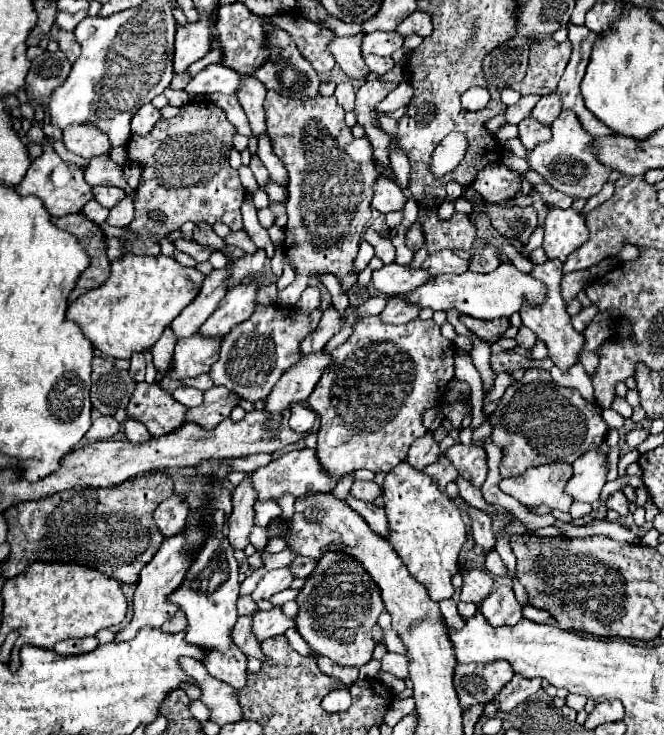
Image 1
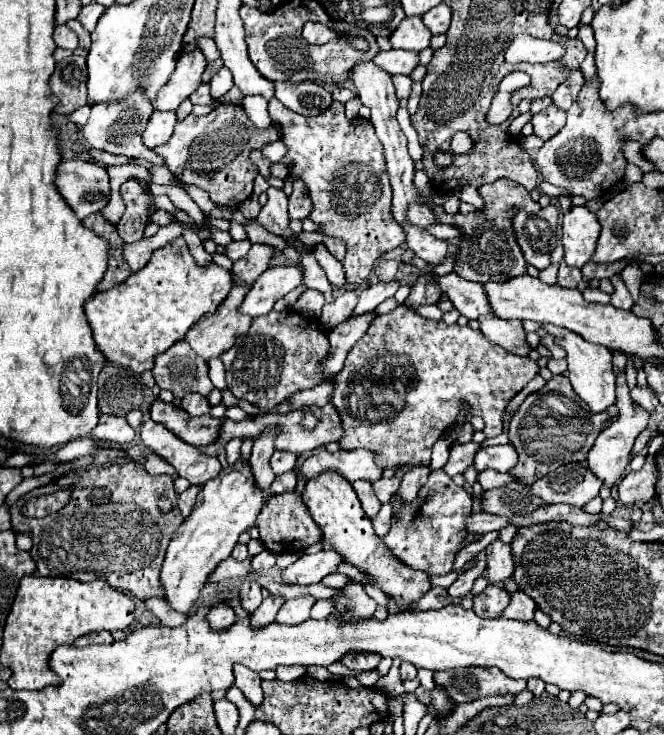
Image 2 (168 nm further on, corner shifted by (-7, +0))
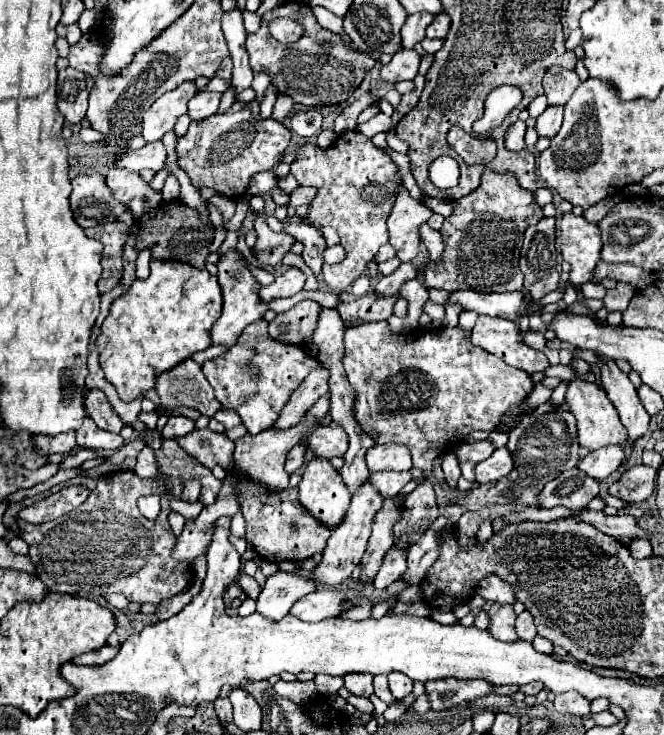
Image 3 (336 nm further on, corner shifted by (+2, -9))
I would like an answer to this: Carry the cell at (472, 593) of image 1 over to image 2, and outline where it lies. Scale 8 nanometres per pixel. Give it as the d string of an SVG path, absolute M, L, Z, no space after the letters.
M488 585L482 595L474 597L474 611L486 619L500 617L502 611L508 607L508 601L510 595L504 591L502 585Z

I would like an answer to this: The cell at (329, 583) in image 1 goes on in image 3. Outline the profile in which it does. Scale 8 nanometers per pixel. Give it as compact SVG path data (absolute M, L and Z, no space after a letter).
M347 674L343 676L345 688L357 696L369 696L373 692L373 676L371 674Z

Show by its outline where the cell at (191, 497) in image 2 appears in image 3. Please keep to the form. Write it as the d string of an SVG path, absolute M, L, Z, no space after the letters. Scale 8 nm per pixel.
M189 480L181 492L181 500L185 502L197 502L199 500L199 490L201 490L201 484L197 480Z

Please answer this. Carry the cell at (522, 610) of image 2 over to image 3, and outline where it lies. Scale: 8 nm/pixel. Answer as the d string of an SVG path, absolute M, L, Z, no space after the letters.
M523 610L521 614L517 614L517 620L515 620L515 634L519 636L519 640L527 640L527 642L533 642L537 630L535 630L535 624L533 624L533 618L527 610Z

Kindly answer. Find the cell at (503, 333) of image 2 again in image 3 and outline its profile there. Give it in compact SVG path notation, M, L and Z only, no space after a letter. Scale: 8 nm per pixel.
M479 318L471 340L475 346L499 356L509 366L527 370L529 374L543 372L549 362L543 352L529 348L517 334L517 326L505 318Z

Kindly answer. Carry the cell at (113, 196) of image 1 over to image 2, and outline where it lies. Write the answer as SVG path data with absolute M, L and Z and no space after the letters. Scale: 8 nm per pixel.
M128 179L120 187L122 199L126 201L126 213L116 225L120 237L126 243L134 243L144 239L144 229L148 223L148 213L156 207L152 195L144 191L144 187L136 179Z

